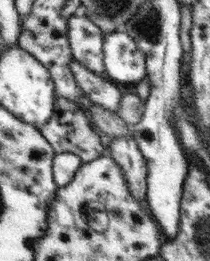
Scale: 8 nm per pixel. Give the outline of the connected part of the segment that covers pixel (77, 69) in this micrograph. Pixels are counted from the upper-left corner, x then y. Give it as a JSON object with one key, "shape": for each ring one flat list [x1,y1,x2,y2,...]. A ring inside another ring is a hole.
{"shape":[[77,59,71,62,71,70,75,74,79,85,82,86,83,92,93,104,99,104,114,112,120,110,123,94,111,80,93,73]]}

